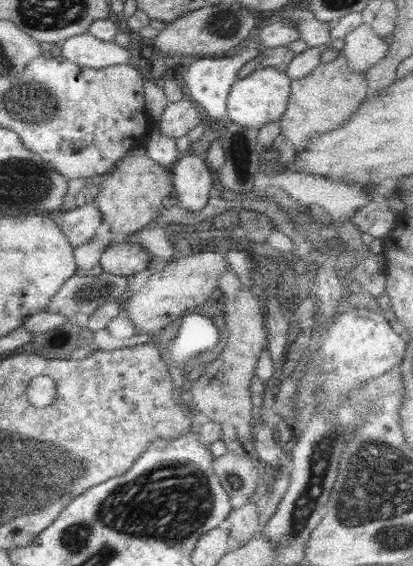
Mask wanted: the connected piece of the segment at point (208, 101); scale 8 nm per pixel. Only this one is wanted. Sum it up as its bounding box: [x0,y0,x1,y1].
[173,35,263,121]

